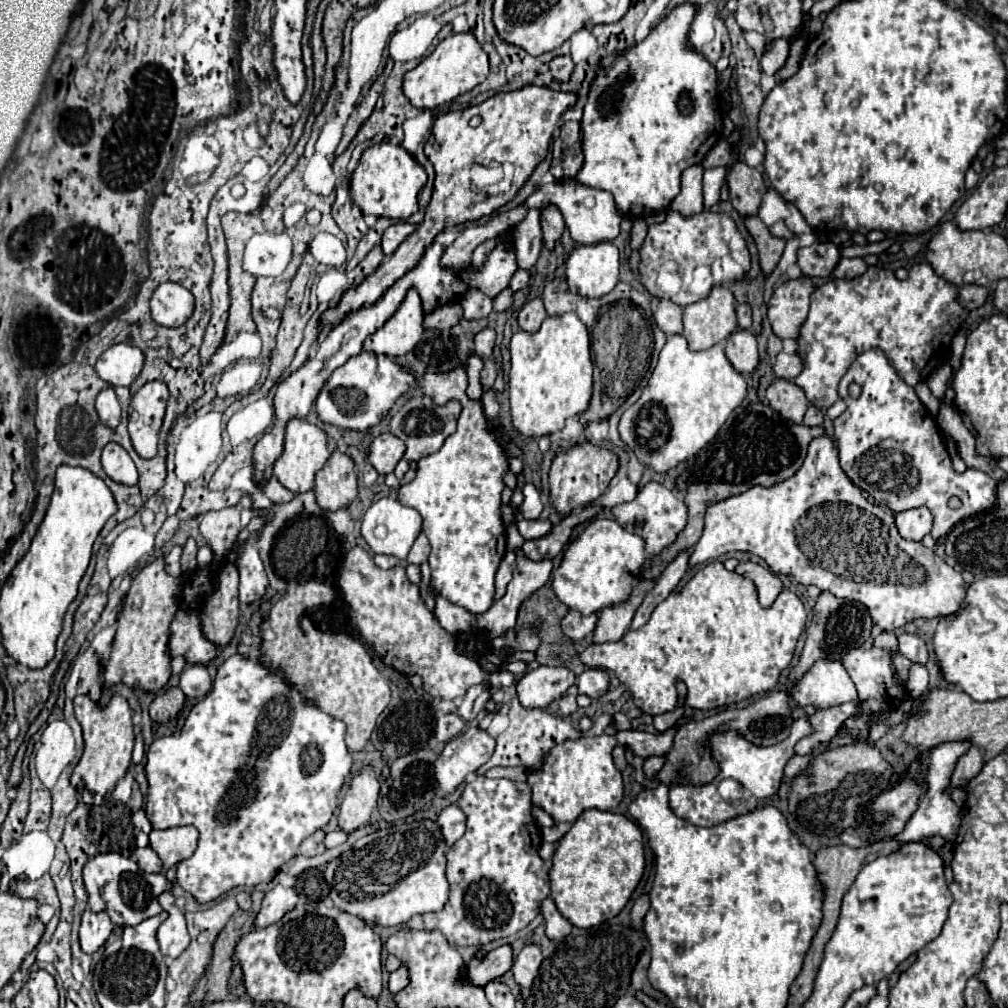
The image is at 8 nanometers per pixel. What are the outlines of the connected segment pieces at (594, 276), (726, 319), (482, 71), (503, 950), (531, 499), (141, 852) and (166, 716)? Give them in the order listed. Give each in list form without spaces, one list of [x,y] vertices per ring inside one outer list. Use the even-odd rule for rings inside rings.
[[[612,242],[578,246],[566,262],[566,282],[574,294],[600,298],[618,282],[620,254]]]
[[[724,286],[712,288],[708,298],[688,304],[684,308],[684,332],[690,350],[708,350],[724,342],[736,324],[736,300]]]
[[[470,32],[450,34],[436,46],[436,50],[428,58],[424,58],[414,70],[404,74],[402,90],[412,106],[416,106],[418,110],[432,110],[470,92],[474,86],[484,82],[486,76],[488,76],[488,56],[476,42],[474,34]]]
[[[498,946],[484,958],[474,958],[468,962],[468,980],[476,986],[486,986],[488,982],[500,978],[512,966],[512,946]]]
[[[526,484],[522,488],[522,492],[524,492],[524,504],[522,504],[524,518],[526,520],[536,520],[540,516],[540,512],[544,510],[544,504],[540,500],[540,492],[532,484]]]
[[[150,846],[138,848],[136,858],[138,858],[138,866],[142,866],[142,870],[146,870],[146,872],[160,872],[162,870],[162,862]]]
[[[170,688],[166,690],[162,696],[156,696],[154,702],[150,704],[150,718],[154,722],[162,722],[166,724],[170,718],[174,718],[182,704],[184,704],[184,692],[180,688]]]

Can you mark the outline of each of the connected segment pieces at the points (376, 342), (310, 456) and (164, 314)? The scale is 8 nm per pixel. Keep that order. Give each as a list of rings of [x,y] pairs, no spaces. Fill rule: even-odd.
[[[410,288],[404,302],[386,324],[364,340],[364,350],[386,356],[402,356],[410,352],[422,338],[424,316],[422,300],[418,292]]]
[[[294,418],[288,422],[286,426],[286,440],[284,440],[284,452],[282,456],[274,462],[272,474],[278,478],[278,482],[288,488],[294,494],[302,494],[314,488],[314,476],[316,472],[326,464],[326,460],[330,458],[330,450],[326,446],[326,434],[322,428]]]
[[[178,282],[160,284],[150,300],[152,320],[160,326],[182,326],[194,312],[194,296]]]

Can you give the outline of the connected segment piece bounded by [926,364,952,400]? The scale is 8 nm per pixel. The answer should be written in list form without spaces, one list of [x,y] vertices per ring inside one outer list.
[[[944,364],[938,370],[934,370],[934,374],[926,380],[928,382],[928,388],[932,390],[932,394],[936,398],[940,398],[940,400],[944,398],[944,390],[946,390],[946,382],[948,382],[950,374],[952,374],[952,368],[948,364]]]

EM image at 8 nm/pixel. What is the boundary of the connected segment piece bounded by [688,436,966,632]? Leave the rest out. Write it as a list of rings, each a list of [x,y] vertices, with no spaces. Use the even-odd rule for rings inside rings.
[[[820,436],[810,442],[808,456],[802,468],[792,478],[778,482],[770,488],[752,486],[742,494],[730,496],[710,506],[710,510],[706,512],[702,538],[692,548],[692,554],[688,558],[688,568],[694,568],[708,560],[716,560],[726,552],[736,550],[760,556],[776,574],[790,574],[804,586],[814,584],[820,590],[828,590],[838,598],[864,604],[870,610],[872,622],[886,632],[894,632],[896,628],[916,618],[952,616],[960,610],[960,604],[966,596],[966,584],[960,572],[956,572],[952,566],[948,566],[942,558],[938,558],[920,542],[904,540],[894,526],[894,512],[888,506],[870,504],[860,494],[860,490],[840,468],[838,454],[834,450],[834,442],[830,440],[830,436]],[[882,530],[888,530],[888,554],[884,562]]]

